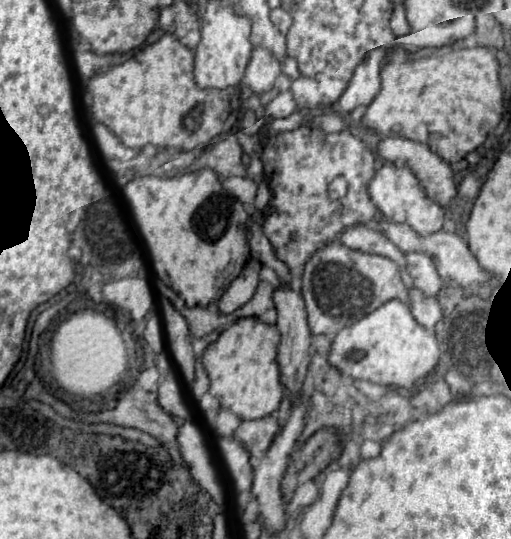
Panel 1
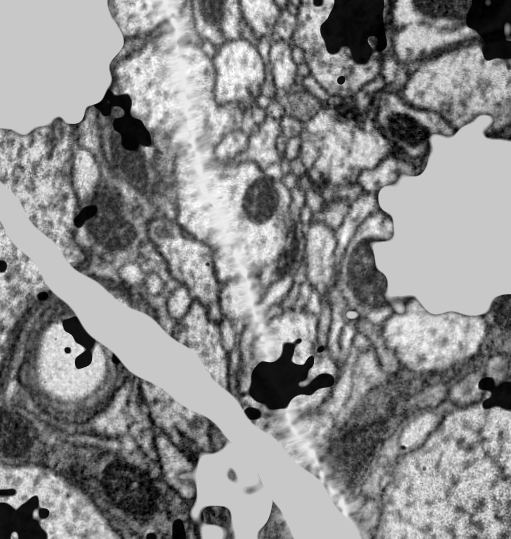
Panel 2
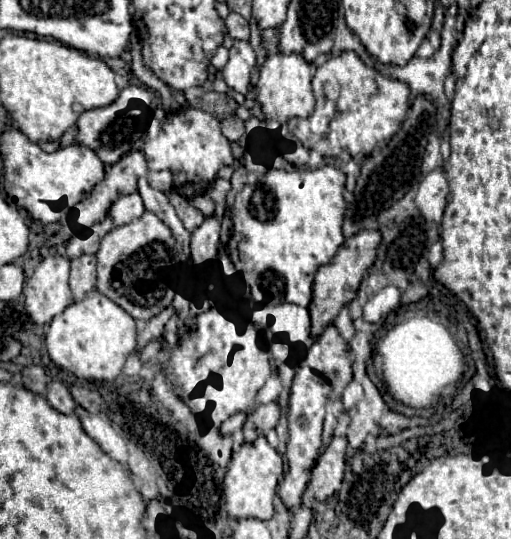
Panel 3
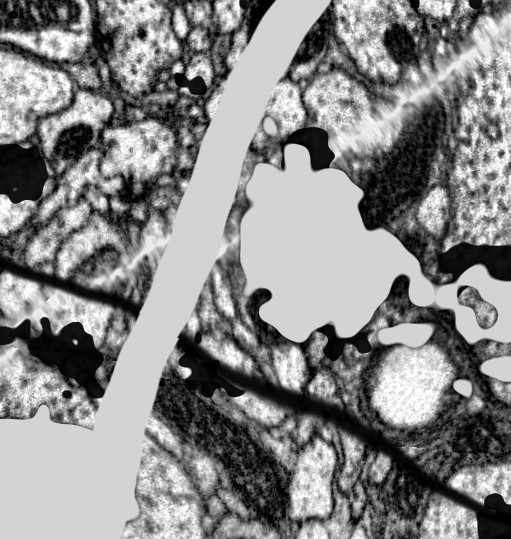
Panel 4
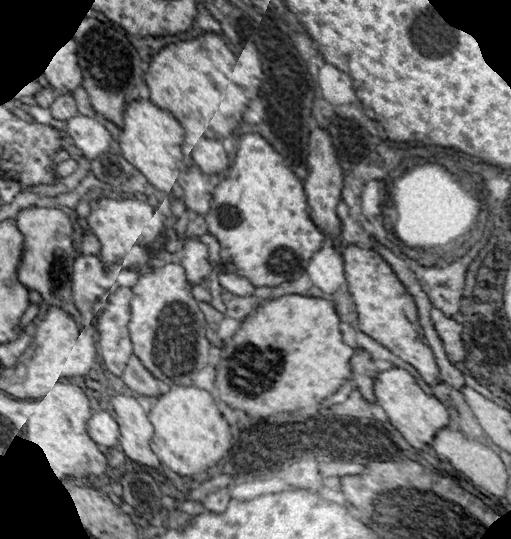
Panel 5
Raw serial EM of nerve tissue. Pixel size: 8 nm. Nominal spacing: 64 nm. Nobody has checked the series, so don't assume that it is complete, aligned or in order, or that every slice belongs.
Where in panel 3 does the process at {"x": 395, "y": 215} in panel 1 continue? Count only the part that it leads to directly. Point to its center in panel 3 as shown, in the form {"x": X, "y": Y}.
{"x": 53, "y": 183}

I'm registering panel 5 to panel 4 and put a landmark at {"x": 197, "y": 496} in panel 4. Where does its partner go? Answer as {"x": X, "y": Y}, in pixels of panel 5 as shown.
{"x": 321, "y": 493}

